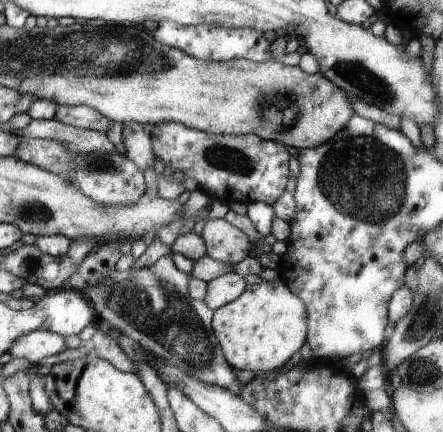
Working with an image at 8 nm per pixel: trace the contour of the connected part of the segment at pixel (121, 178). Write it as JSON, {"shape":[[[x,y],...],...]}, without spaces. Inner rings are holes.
{"shape":[[[103,151],[75,153],[74,163],[75,172],[71,182],[93,201],[102,202],[103,205],[129,205],[145,194],[145,179],[141,169],[125,155],[111,155]]]}

